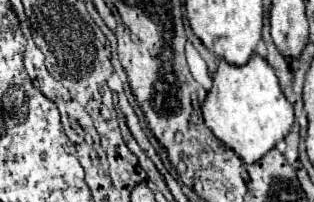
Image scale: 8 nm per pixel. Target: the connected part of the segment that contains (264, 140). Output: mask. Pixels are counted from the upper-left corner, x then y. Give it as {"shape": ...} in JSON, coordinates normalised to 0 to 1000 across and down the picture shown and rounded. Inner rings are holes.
{"shape":[[[809,262],[783,322],[732,322],[720,302],[694,312],[682,361],[682,421],[643,510],[650,609],[675,658],[758,757],[764,787],[803,807],[841,777],[854,738],[879,728],[892,688],[917,668],[936,609],[930,510],[904,480],[892,401],[860,332],[860,312]]]}

